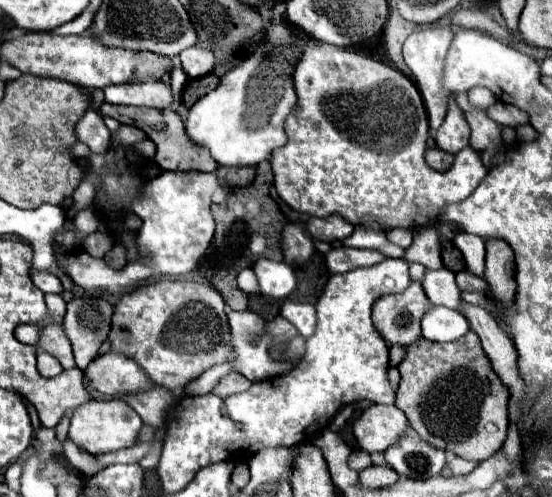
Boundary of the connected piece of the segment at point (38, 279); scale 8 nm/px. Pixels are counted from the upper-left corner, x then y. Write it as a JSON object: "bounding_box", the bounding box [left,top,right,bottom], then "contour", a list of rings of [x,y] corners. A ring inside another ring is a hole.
{"bounding_box":[31,272,63,294],"contour":[[[33,272],[31,278],[33,278],[33,284],[35,284],[39,290],[43,290],[43,292],[55,292],[55,294],[61,294],[61,290],[63,290],[59,278],[53,276],[53,274]]]}

